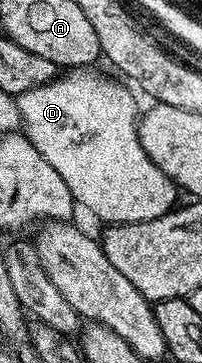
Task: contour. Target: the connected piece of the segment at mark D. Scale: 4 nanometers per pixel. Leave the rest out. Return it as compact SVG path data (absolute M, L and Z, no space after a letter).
M74 68L40 88L17 95L19 119L24 133L48 164L64 179L75 203L109 225L142 223L175 209L180 191L140 144L140 109L135 96L124 86L90 68Z

